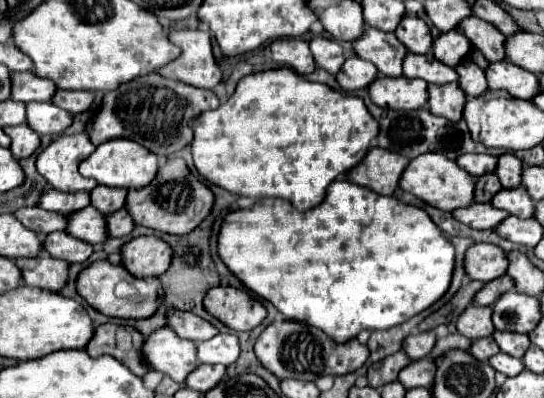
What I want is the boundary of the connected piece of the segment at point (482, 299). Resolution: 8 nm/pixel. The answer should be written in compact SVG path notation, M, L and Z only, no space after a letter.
M509 275L497 277L497 279L493 279L493 281L485 283L485 285L483 285L483 289L479 289L479 291L477 291L477 295L475 295L473 303L475 303L475 305L493 305L493 301L495 301L501 293L511 291L511 289L513 289L513 281L511 281L511 277L509 277Z

